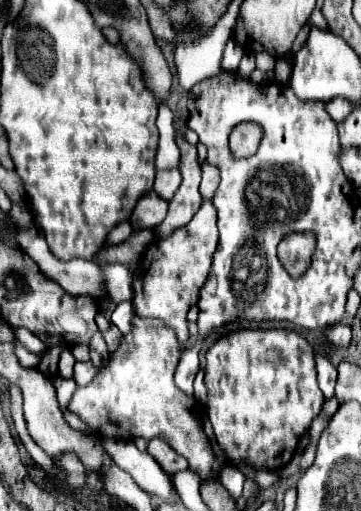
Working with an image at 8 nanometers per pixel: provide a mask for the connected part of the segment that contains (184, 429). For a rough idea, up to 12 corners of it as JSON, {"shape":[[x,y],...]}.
{"shape":[[134,317],[130,351],[76,389],[98,435],[160,437],[200,483],[226,453],[174,383],[182,345]]}

